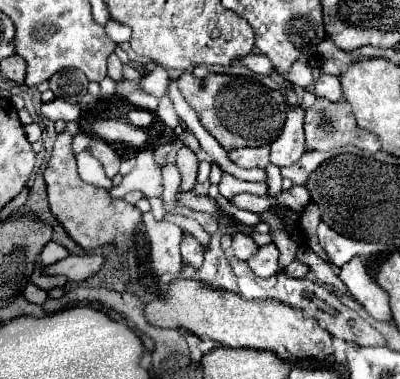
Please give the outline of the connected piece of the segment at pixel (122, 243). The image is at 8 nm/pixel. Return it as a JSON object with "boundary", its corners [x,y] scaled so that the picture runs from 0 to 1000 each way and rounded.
{"boundary":[[[178,351],[143,356],[128,420],[108,456],[118,483],[118,509],[123,509],[123,546],[133,567],[168,604],[183,636],[198,641],[208,657],[233,657],[263,641],[288,641],[298,668],[333,657],[333,641],[318,631],[333,620],[338,604],[353,599],[353,557],[308,525],[283,525],[268,499],[213,483],[193,456],[178,377],[183,377]]]}

